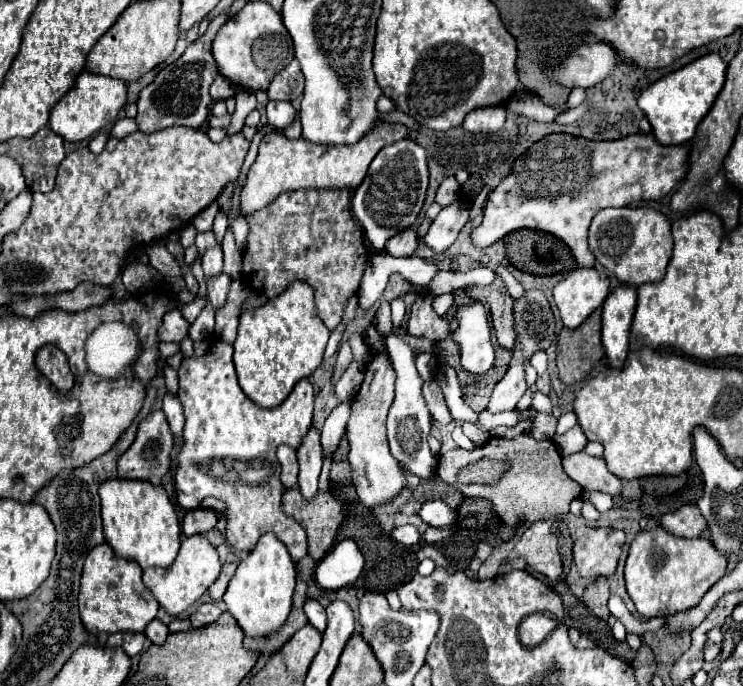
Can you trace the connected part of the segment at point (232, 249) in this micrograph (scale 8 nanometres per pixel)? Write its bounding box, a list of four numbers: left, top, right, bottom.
[223,228,241,278]

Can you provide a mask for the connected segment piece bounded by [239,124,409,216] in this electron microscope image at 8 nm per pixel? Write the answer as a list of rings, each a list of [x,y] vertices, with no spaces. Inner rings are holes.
[[[377,124],[371,128],[367,136],[363,136],[357,144],[351,146],[325,146],[325,144],[313,144],[299,140],[289,140],[279,132],[265,134],[259,144],[259,156],[249,168],[247,182],[241,194],[241,206],[239,214],[247,216],[251,212],[257,212],[259,208],[265,208],[269,202],[273,202],[281,192],[299,190],[299,188],[357,188],[361,180],[367,174],[367,168],[371,160],[377,156],[381,148],[387,144],[393,144],[397,140],[407,138],[409,128],[403,124]]]

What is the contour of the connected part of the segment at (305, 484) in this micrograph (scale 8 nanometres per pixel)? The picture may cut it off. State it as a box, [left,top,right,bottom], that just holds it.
[297,426,321,498]

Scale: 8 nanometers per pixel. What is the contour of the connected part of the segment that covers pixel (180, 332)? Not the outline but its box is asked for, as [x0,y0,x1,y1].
[157,308,189,342]

